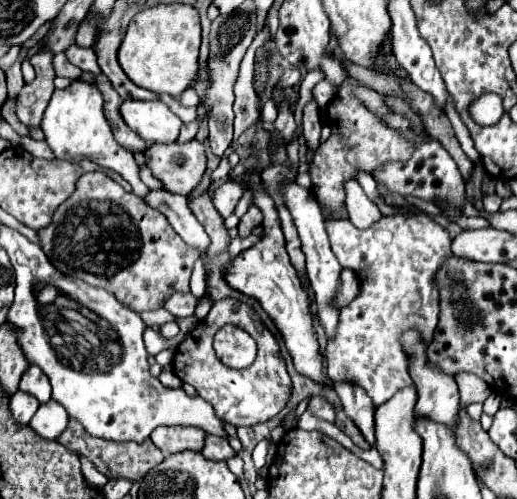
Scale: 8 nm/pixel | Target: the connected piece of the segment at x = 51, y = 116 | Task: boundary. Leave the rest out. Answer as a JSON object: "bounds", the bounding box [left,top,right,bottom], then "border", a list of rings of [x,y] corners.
{"bounds":[41,81,147,197],"border":[[[71,81],[65,89],[55,89],[53,97],[49,101],[49,107],[43,113],[41,129],[45,133],[45,141],[55,153],[57,159],[79,163],[81,159],[91,159],[93,163],[111,169],[119,175],[123,175],[125,181],[131,183],[135,195],[143,197],[147,195],[145,183],[139,179],[139,169],[135,165],[133,153],[123,149],[119,143],[115,143],[113,133],[109,129],[109,123],[103,115],[103,95],[95,85],[83,83],[83,81]]]}

